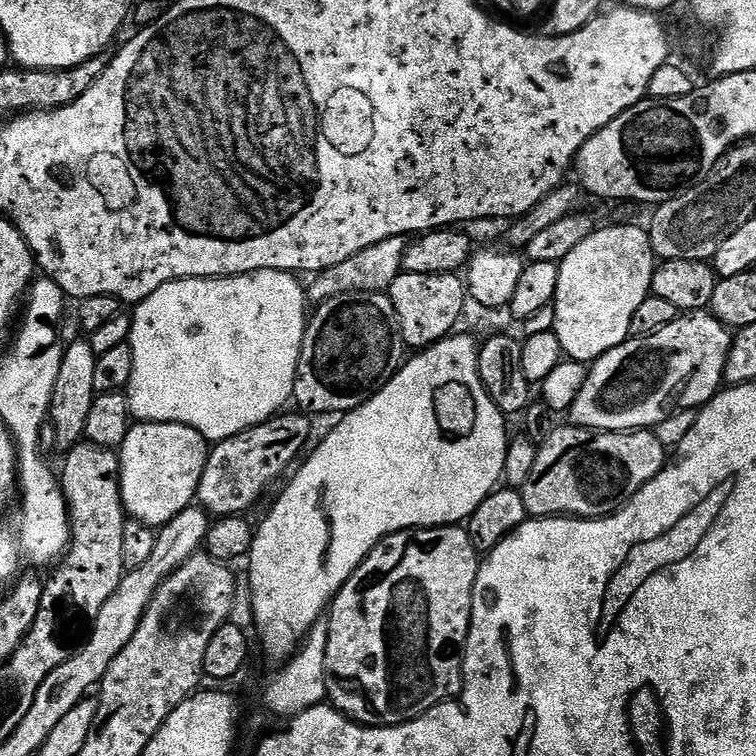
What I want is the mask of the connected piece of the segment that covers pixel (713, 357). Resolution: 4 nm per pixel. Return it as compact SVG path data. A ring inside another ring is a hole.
M701 310L681 314L670 326L662 326L649 336L629 338L606 354L593 360L588 377L578 390L570 409L571 423L577 428L592 428L595 432L631 432L652 430L682 408L704 407L724 384L726 358L730 354L733 333L711 311Z

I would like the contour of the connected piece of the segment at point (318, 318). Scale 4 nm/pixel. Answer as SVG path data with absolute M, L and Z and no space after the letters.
M347 292L341 296L335 296L325 300L311 313L298 358L298 374L294 382L292 400L295 407L304 414L352 412L366 403L374 393L384 389L386 382L390 382L393 374L399 372L405 356L406 345L400 333L398 314L394 310L394 302L387 294Z

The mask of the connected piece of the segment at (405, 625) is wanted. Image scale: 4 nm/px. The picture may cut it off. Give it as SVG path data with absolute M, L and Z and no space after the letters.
M437 526L434 528L407 528L405 532L395 532L374 546L374 550L354 570L354 574L340 587L340 593L332 599L326 612L328 637L326 638L326 690L327 699L350 720L365 726L393 728L395 724L405 724L426 714L438 704L459 697L462 691L462 649L468 637L468 627L472 617L472 591L478 578L482 560L464 526Z

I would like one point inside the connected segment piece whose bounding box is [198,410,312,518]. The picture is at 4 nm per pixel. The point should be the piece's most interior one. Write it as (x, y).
(238, 469)

